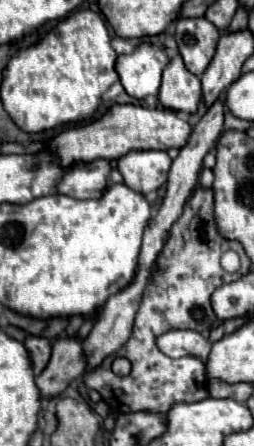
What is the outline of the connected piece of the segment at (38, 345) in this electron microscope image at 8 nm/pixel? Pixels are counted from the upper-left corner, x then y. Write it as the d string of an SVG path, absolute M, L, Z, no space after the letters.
M26 337L24 345L30 353L34 375L40 375L40 371L46 367L46 363L50 359L50 341L44 337Z

